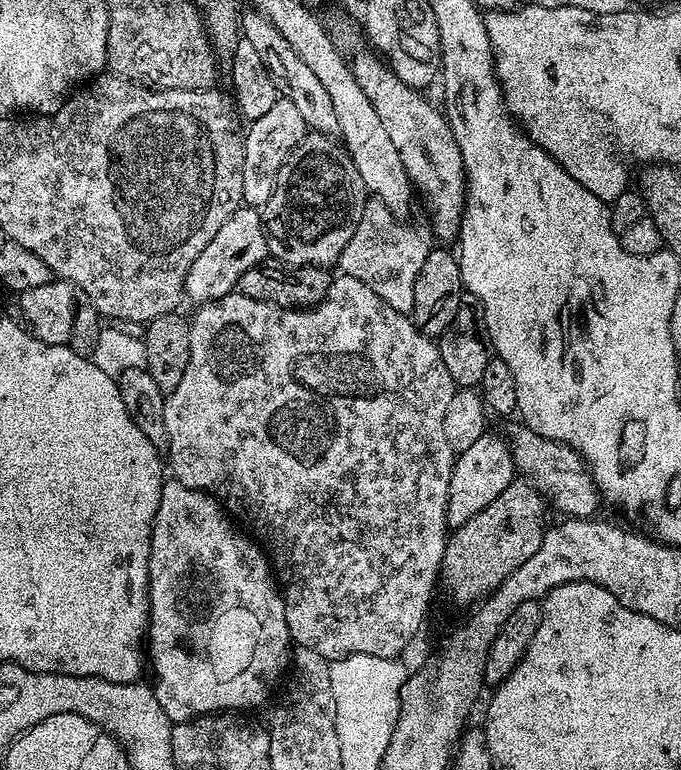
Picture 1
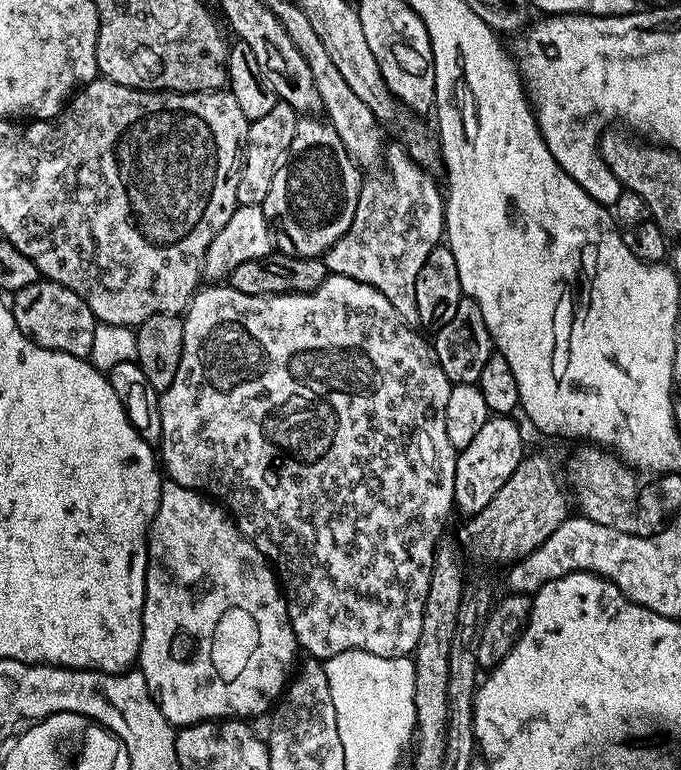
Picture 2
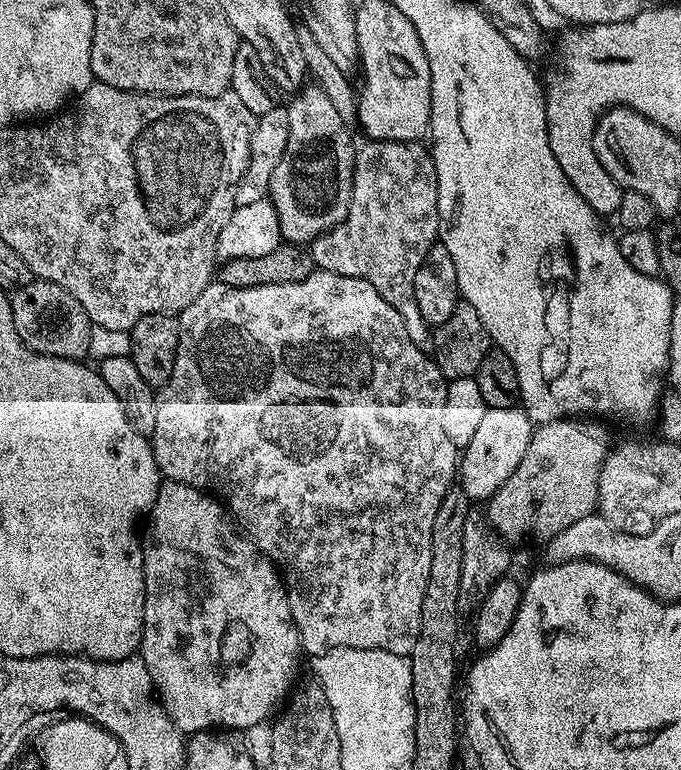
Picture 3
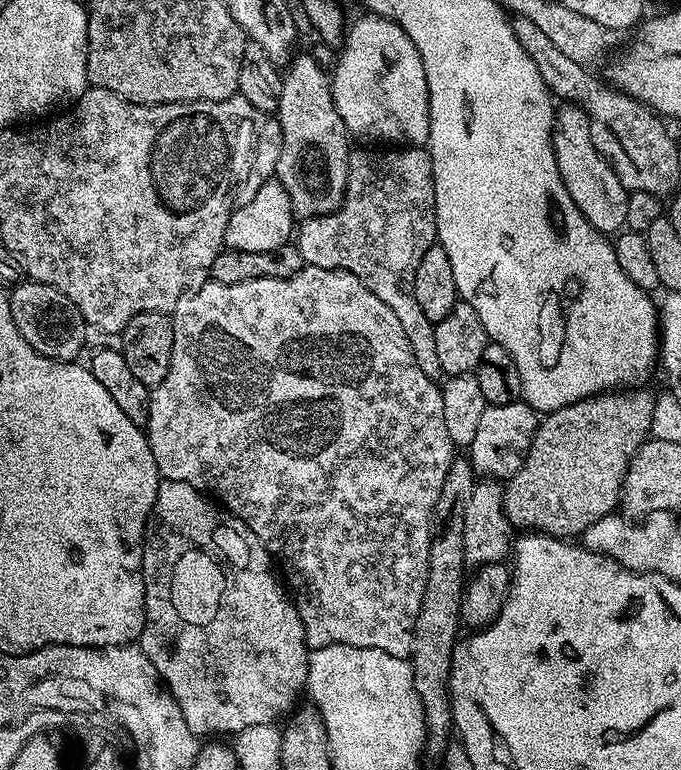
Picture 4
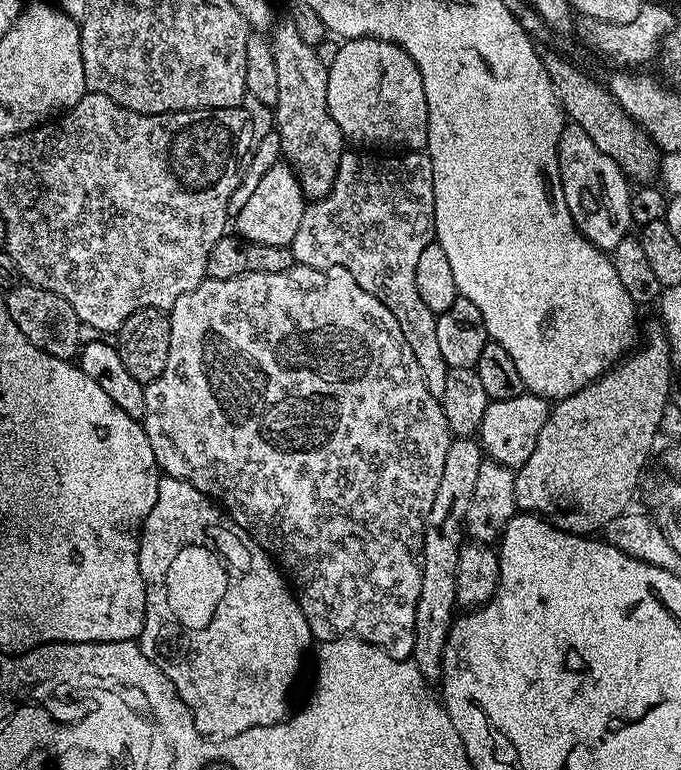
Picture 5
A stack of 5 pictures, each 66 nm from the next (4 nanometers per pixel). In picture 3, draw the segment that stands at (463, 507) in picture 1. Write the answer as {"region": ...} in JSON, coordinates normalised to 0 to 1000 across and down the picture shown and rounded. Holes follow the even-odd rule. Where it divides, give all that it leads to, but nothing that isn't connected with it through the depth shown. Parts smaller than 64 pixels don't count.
{"region":[[[768,529],[720,530],[708,538],[708,549],[700,555],[696,569],[683,582],[673,597],[673,632],[686,643],[689,651],[715,652],[722,643],[755,616],[761,600],[778,579],[784,552]]]}

